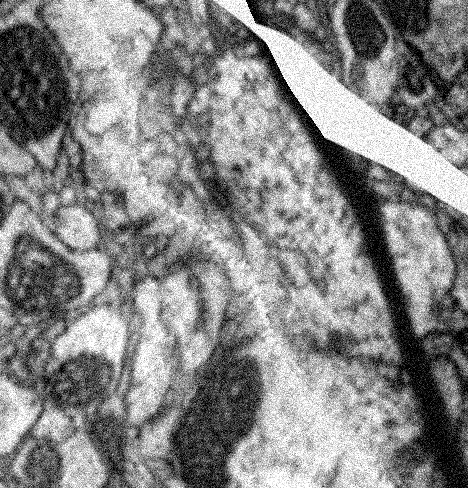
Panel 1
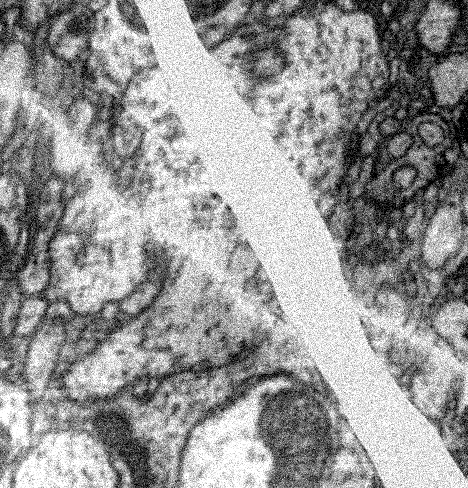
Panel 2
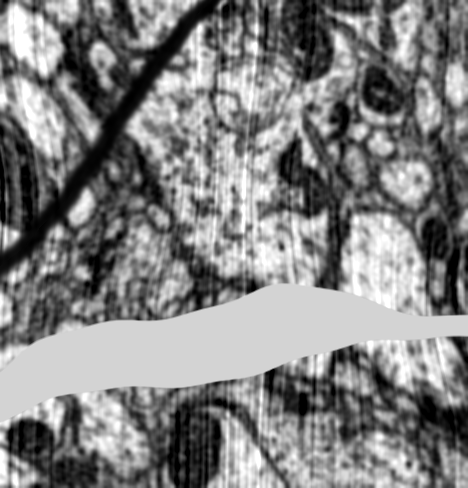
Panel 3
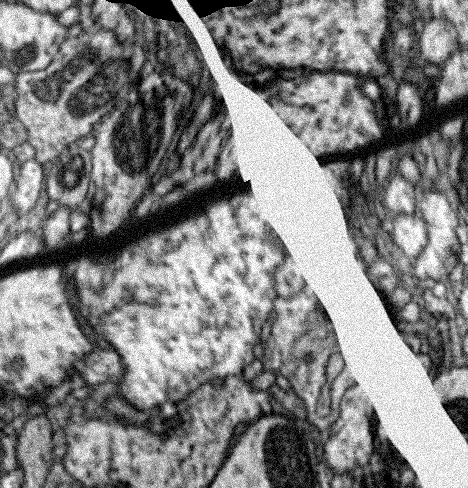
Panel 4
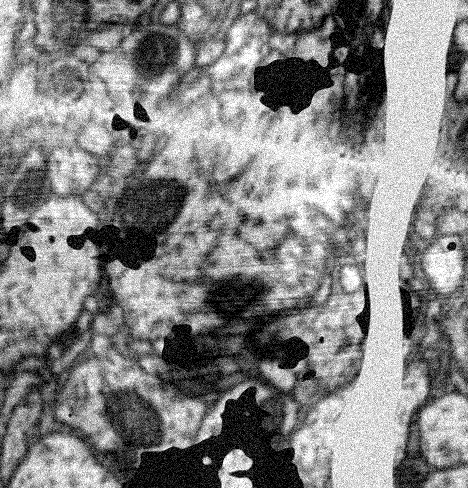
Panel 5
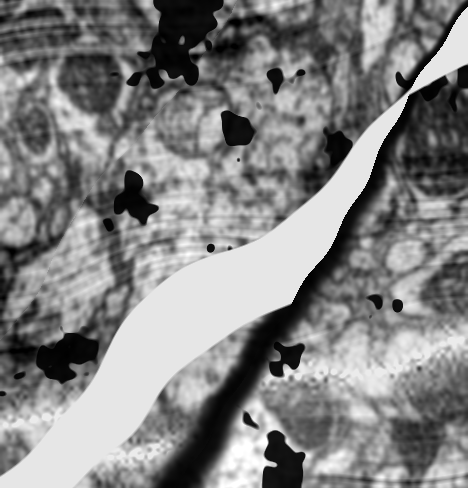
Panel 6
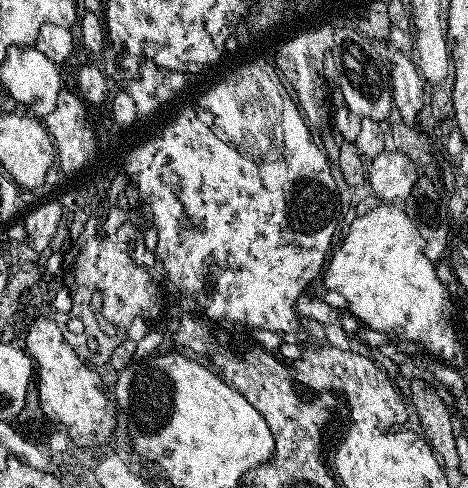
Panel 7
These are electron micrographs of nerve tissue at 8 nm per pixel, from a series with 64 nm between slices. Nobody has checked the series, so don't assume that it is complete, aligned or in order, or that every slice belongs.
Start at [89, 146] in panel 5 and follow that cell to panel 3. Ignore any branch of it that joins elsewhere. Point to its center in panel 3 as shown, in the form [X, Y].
[379, 146]

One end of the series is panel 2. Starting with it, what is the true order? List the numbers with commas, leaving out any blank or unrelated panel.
2, 1, 6, 4, 3, 7, 5

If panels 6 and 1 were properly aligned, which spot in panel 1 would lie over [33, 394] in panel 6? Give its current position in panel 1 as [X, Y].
[459, 390]

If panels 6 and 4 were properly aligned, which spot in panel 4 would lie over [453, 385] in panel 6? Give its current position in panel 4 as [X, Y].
[465, 416]

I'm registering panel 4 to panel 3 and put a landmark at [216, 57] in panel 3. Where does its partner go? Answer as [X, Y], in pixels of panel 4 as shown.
[222, 154]

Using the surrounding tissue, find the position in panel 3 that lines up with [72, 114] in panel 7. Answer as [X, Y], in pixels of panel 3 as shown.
[77, 77]

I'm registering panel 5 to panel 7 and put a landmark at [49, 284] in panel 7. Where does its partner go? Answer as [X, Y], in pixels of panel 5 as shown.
[424, 325]

